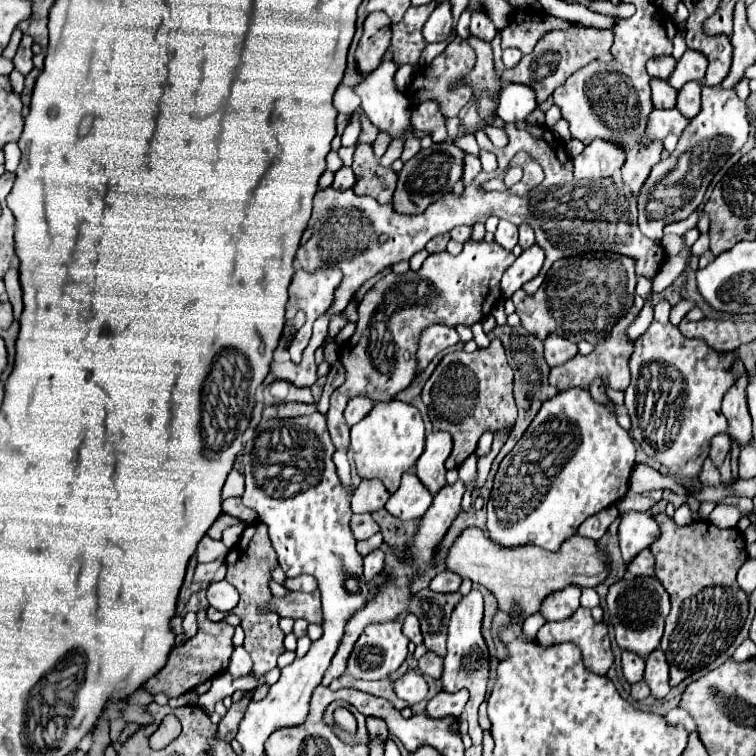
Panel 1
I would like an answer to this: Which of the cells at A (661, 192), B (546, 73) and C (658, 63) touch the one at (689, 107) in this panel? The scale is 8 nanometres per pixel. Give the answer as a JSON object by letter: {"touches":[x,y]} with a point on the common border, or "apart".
{"A":{"touches":[700,102]},"B":"apart","C":"apart"}

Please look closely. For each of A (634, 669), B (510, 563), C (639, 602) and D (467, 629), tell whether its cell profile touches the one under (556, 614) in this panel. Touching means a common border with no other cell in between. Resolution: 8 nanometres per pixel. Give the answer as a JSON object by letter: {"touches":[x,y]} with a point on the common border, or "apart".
{"A":"apart","B":{"touches":[558,590]},"C":"apart","D":"apart"}

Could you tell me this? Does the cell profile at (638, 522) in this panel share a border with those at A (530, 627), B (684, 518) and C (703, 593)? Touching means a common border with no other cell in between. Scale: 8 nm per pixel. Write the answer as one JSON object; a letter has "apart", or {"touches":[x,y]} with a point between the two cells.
{"A":"apart","B":"apart","C":{"touches":[658,531]}}

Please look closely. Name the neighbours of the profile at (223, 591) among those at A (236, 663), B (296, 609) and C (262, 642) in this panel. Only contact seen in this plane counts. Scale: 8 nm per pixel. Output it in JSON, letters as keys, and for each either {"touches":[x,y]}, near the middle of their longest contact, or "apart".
{"A":"apart","B":"apart","C":{"touches":[237,592]}}

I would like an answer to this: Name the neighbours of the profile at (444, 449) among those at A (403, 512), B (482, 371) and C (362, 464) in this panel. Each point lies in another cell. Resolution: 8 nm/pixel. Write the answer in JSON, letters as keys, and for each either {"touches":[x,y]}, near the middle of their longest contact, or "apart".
{"A":{"touches":[422,482]},"B":{"touches":[452,445]},"C":{"touches":[421,453]}}

